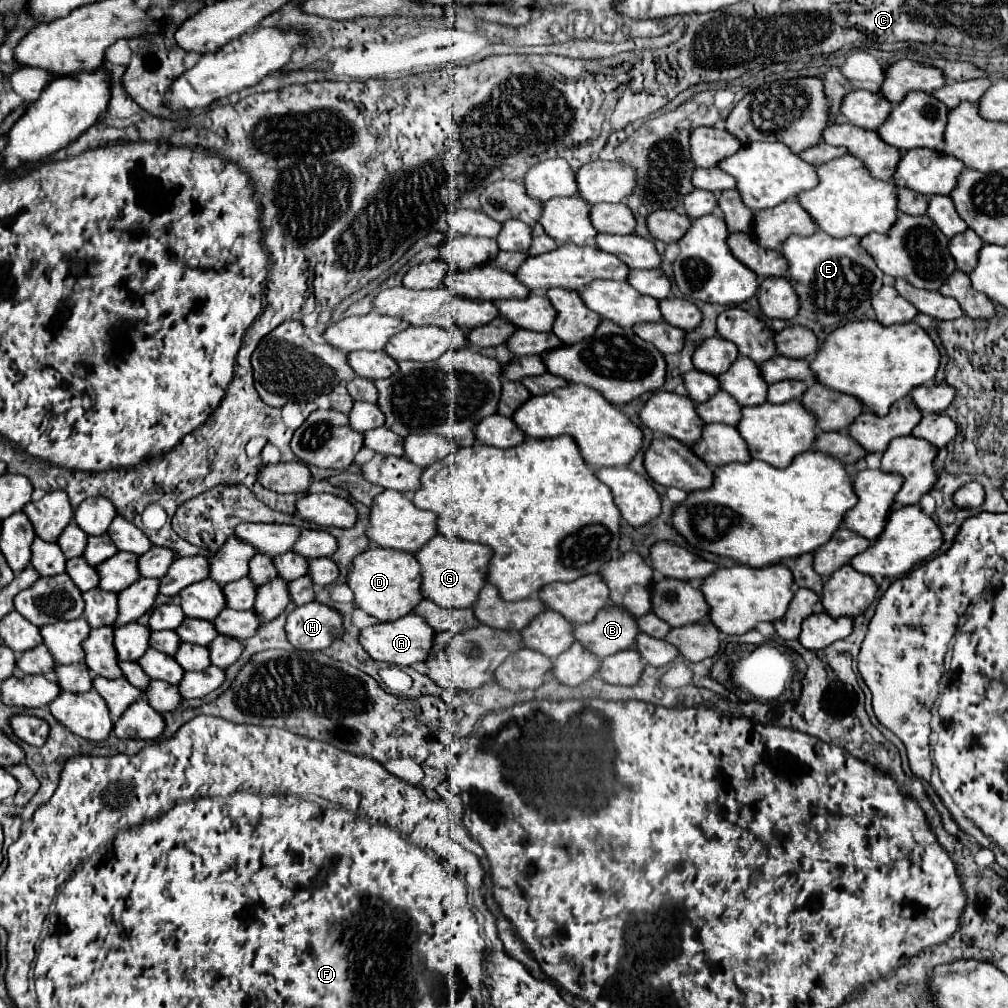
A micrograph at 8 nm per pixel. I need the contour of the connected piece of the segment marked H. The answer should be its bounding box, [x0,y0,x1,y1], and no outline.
[284,601,344,651]

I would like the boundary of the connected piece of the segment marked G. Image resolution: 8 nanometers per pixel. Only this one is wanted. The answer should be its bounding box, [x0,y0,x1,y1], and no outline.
[416,533,490,609]

